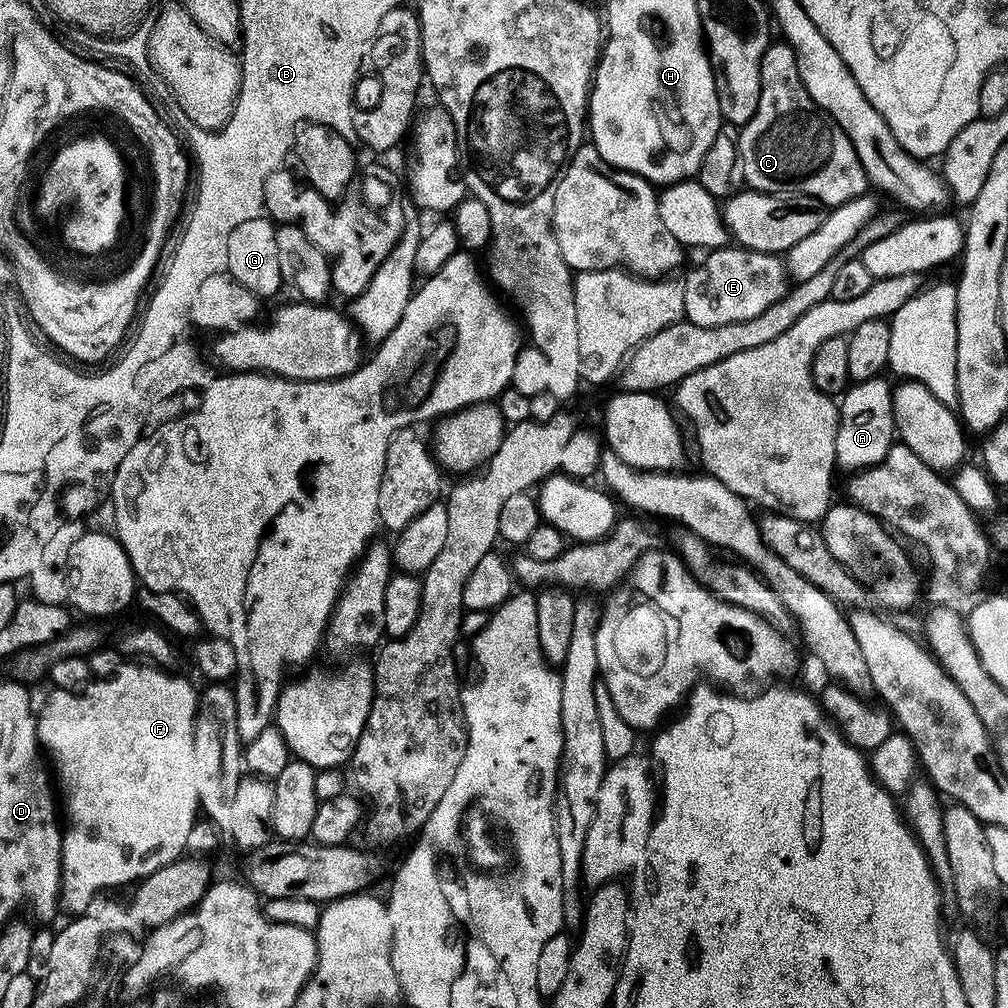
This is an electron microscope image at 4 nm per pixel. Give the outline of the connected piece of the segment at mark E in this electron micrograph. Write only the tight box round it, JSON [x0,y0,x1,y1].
[683,246,790,326]

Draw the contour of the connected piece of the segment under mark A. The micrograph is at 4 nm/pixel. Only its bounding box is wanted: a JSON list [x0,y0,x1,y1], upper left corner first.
[835,377,896,472]

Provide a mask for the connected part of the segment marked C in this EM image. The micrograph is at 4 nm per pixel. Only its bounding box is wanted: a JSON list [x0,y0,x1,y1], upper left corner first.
[736,42,870,206]

